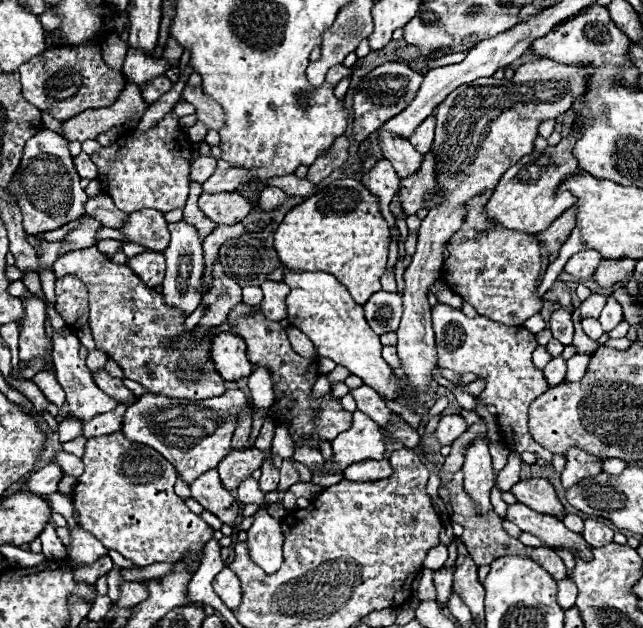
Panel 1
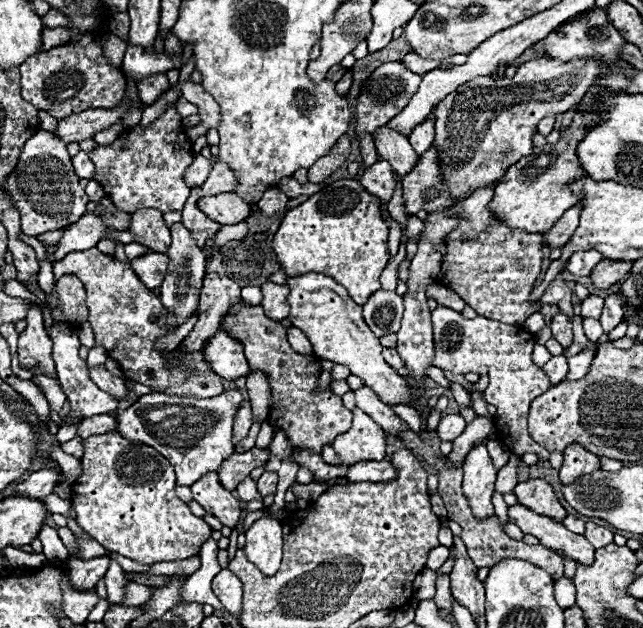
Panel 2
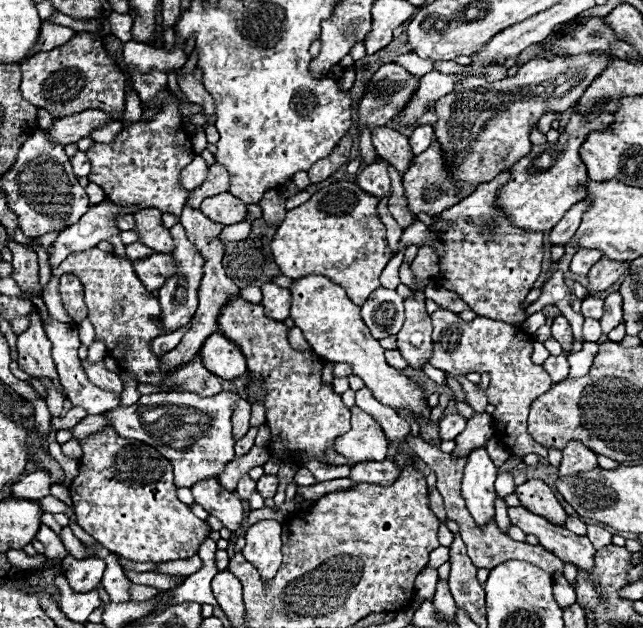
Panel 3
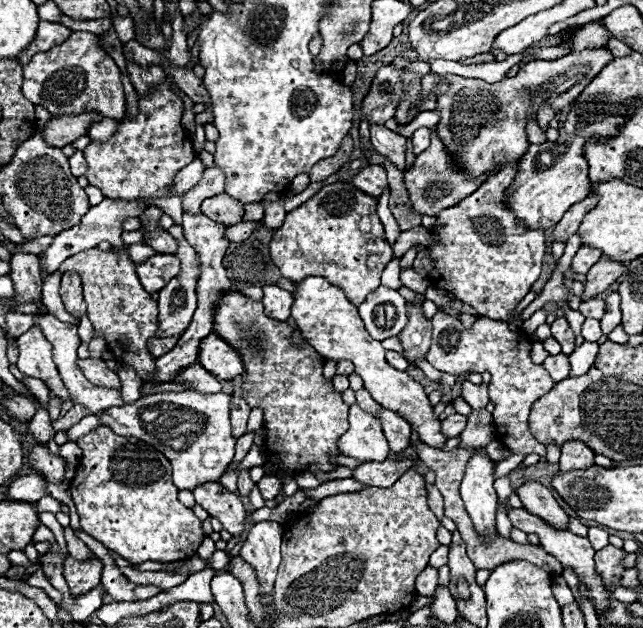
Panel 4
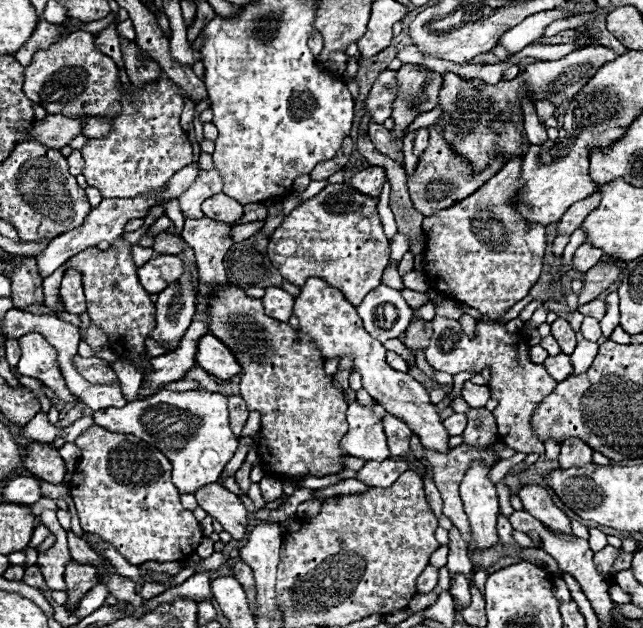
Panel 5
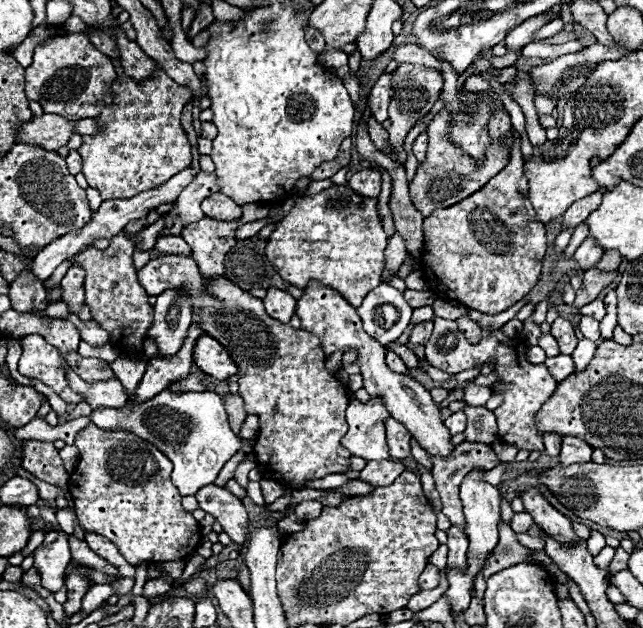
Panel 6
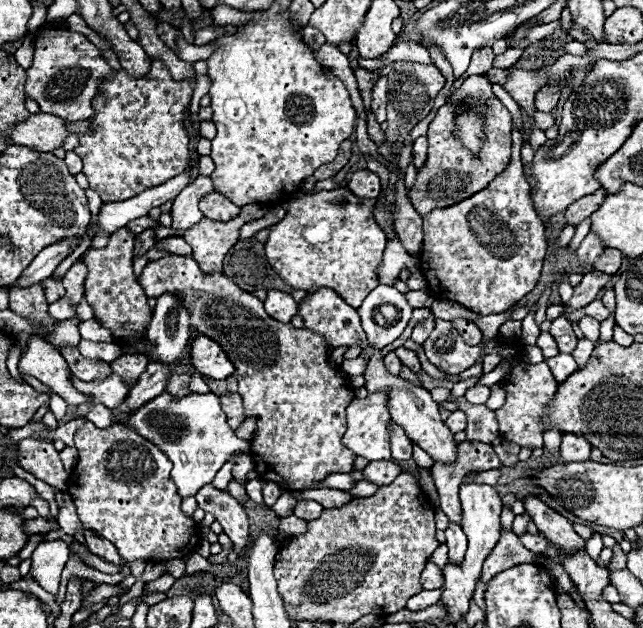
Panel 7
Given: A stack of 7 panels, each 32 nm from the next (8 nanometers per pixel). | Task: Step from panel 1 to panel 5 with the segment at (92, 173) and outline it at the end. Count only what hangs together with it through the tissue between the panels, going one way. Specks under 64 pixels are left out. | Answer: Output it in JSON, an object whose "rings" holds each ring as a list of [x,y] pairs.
{"rings":[[[74,150],[74,152],[68,156],[68,166],[70,166],[70,174],[74,174],[74,176],[82,174],[82,170],[84,170],[84,158],[82,158],[80,150]]]}

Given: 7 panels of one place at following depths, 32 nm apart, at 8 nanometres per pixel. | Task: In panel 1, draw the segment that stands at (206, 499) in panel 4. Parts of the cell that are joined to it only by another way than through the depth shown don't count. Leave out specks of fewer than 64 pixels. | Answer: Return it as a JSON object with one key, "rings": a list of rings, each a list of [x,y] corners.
{"rings":[[[208,470],[200,474],[200,478],[196,478],[190,484],[190,490],[192,490],[192,498],[196,498],[204,506],[204,510],[216,514],[224,524],[234,526],[240,514],[240,506],[230,496],[230,492],[222,486],[218,478],[218,470]]]}

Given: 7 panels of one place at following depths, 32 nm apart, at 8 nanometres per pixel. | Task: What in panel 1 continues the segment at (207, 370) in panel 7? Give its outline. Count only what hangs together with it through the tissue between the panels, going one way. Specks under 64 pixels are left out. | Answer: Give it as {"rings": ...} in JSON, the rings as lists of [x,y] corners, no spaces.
{"rings":[[[218,334],[212,340],[210,358],[216,364],[216,370],[222,378],[234,382],[240,378],[248,378],[254,372],[254,364],[246,356],[246,342],[236,334]]]}

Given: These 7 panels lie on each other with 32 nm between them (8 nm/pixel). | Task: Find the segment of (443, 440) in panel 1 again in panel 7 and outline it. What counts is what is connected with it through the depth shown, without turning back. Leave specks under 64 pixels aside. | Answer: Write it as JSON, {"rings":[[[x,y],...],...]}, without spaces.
{"rings":[[[462,410],[452,412],[450,418],[446,420],[446,426],[452,430],[452,434],[458,434],[458,432],[466,430],[466,414]]]}

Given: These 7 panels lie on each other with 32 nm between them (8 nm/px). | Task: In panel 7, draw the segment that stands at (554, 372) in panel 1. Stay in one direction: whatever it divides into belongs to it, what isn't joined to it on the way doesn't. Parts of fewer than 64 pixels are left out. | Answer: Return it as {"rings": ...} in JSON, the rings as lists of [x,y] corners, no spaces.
{"rings":[[[558,354],[554,358],[548,358],[546,364],[550,366],[550,370],[558,382],[564,382],[570,374],[574,374],[578,370],[578,366],[570,354]]]}

